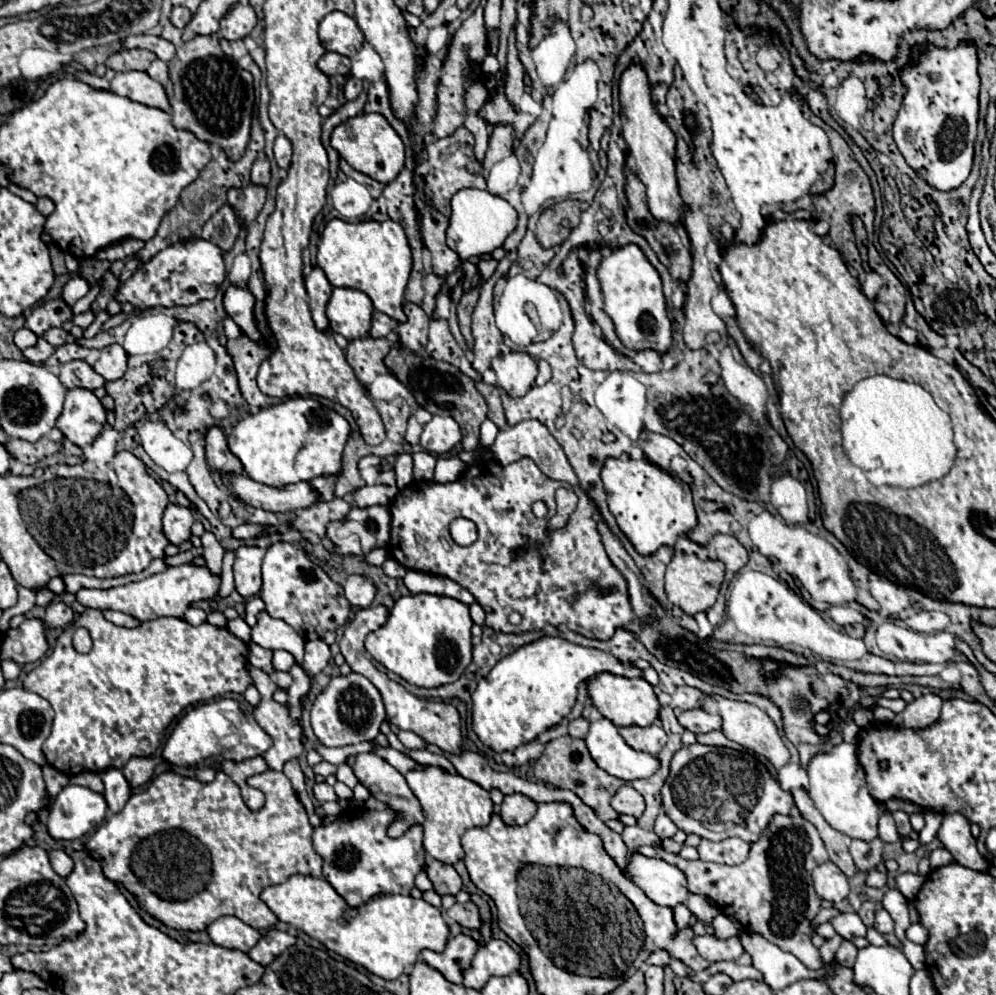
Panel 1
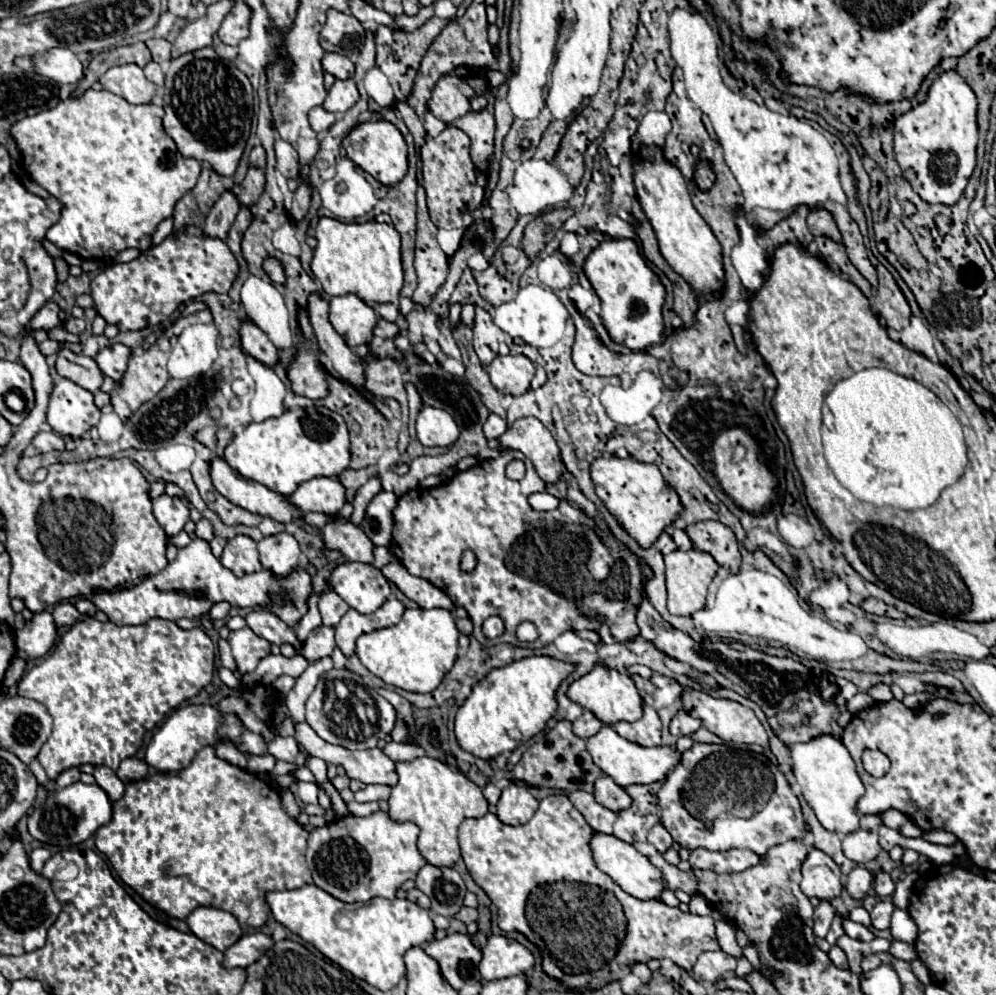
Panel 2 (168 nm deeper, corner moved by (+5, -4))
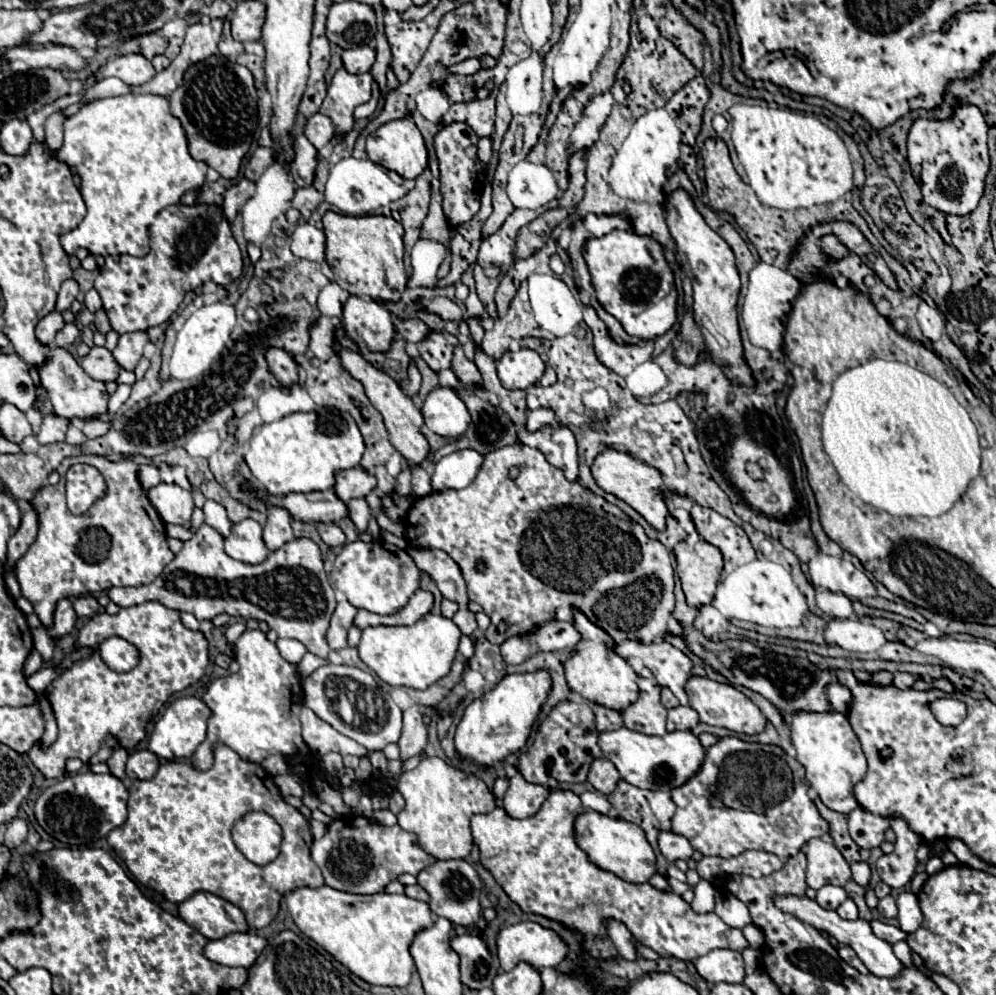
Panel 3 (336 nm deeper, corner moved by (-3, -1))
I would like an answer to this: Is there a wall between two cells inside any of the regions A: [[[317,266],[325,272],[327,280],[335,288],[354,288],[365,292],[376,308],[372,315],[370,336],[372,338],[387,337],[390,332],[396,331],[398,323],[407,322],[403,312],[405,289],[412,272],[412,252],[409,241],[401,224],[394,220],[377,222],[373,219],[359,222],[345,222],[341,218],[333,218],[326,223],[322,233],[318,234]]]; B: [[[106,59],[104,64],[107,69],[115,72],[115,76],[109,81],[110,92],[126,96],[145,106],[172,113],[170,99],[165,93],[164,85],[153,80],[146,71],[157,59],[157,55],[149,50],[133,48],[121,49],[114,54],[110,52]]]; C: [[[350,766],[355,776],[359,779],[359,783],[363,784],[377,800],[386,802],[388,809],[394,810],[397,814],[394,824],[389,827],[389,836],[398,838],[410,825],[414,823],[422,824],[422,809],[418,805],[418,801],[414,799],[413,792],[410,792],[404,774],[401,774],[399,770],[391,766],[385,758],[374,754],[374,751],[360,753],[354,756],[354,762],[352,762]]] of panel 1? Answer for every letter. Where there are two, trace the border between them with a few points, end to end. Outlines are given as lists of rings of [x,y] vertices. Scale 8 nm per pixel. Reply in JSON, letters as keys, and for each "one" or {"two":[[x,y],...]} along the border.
{"A":{"two":[[376,311],[386,313],[397,323]]},"B":{"two":[[145,71],[130,69],[128,71],[115,72]]},"C":"one"}

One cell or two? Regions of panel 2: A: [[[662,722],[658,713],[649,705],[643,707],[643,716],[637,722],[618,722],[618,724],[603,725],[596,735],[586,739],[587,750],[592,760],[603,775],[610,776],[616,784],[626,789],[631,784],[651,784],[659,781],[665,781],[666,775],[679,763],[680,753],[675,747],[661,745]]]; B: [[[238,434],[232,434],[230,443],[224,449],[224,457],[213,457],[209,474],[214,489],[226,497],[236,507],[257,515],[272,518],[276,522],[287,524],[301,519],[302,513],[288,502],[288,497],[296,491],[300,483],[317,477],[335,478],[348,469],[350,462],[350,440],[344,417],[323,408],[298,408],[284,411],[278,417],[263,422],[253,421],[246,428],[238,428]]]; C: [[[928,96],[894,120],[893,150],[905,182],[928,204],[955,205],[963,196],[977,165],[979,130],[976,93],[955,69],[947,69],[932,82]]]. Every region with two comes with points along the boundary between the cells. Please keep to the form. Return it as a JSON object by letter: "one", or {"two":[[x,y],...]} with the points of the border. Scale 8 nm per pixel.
{"A":{"two":[[613,726],[622,737],[629,741],[646,747],[660,745]]},"B":{"two":[[223,457],[244,477],[253,479],[269,489],[286,496]]},"C":"one"}

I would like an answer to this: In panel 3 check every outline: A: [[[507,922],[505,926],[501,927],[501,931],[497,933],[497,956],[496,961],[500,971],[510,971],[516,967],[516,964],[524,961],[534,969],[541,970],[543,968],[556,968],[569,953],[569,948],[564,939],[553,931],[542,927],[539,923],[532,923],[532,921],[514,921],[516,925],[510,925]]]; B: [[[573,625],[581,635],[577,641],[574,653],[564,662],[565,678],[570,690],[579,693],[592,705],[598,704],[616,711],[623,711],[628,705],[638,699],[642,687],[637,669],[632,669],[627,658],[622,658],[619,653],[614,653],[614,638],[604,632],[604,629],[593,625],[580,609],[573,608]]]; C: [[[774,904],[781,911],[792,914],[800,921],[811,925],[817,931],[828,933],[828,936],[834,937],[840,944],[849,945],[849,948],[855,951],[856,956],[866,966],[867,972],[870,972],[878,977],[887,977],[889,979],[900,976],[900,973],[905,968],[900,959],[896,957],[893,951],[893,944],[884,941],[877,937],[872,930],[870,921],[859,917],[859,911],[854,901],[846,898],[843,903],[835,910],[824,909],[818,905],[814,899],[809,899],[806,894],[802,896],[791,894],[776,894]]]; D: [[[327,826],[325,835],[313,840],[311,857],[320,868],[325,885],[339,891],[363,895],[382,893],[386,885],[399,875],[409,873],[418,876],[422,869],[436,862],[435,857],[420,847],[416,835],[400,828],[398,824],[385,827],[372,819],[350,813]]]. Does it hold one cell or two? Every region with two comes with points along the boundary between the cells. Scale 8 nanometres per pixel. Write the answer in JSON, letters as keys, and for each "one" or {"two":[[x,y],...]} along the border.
{"A":"one","B":"one","C":{"two":[[834,910],[843,918],[853,919],[858,917]]},"D":"one"}

